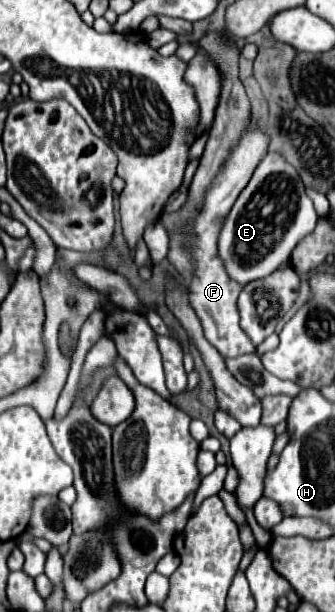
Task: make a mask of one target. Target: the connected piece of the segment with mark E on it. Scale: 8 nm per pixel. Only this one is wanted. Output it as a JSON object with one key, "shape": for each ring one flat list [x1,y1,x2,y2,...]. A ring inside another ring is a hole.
{"shape":[[268,153,252,173,248,187,244,187,240,199,236,199,220,229,218,251,220,259,224,259,224,269,228,269,228,275,240,285,268,277,290,259,296,243,312,233,316,221,318,213,306,195,298,171,278,153]]}

